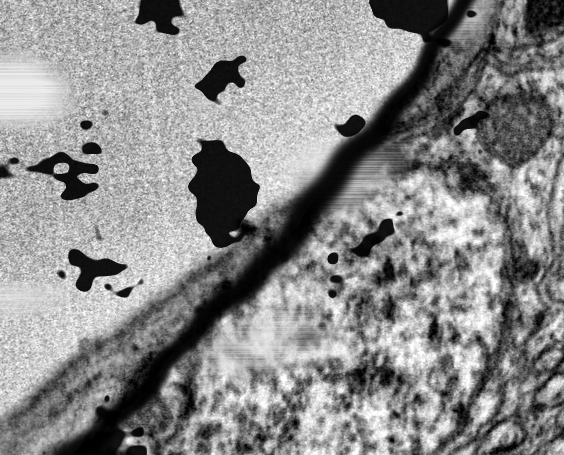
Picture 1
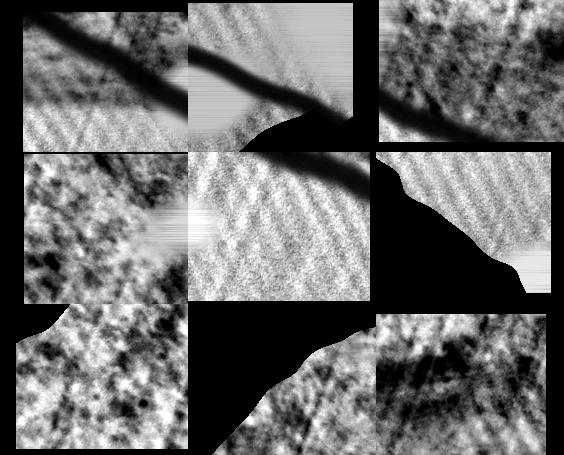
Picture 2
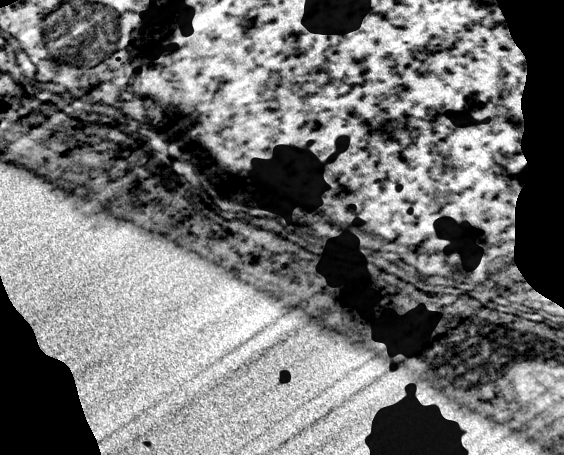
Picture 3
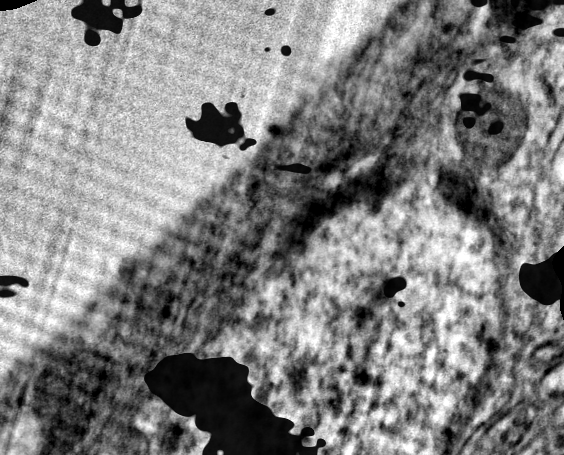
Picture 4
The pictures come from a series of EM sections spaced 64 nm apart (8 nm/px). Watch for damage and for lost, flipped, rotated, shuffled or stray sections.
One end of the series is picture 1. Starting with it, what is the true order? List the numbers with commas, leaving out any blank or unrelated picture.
1, 2, 4, 3

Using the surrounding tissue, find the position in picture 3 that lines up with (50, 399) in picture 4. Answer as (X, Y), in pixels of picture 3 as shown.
(484, 363)

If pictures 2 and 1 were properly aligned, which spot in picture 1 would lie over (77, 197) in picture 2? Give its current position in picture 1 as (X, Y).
(461, 311)

